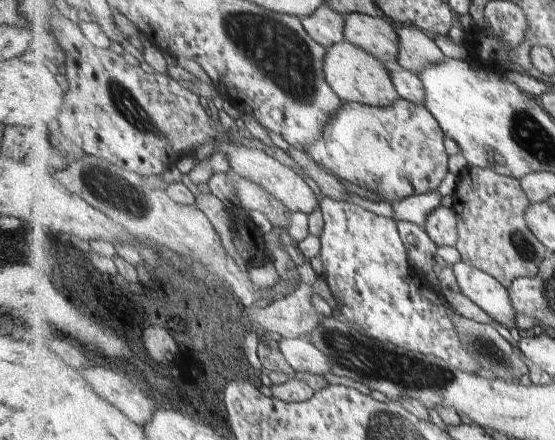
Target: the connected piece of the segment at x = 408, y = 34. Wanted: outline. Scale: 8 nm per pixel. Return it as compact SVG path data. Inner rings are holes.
M402 24L396 25L396 29L400 38L399 59L396 64L404 70L420 75L427 67L441 64L448 57L435 39L430 39L419 27Z

